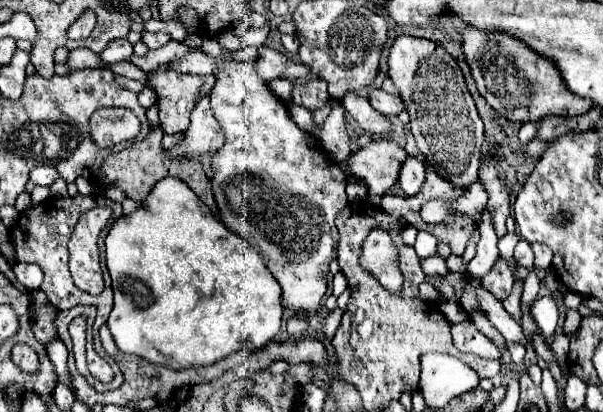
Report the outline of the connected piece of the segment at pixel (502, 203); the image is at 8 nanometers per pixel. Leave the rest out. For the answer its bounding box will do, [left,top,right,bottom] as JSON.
[480,156,510,236]

